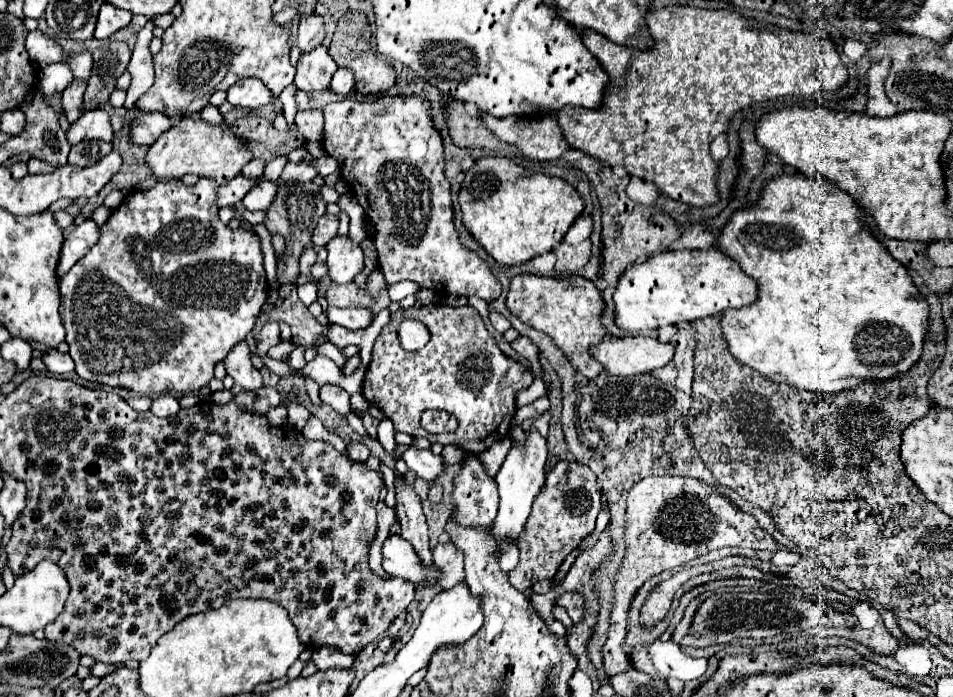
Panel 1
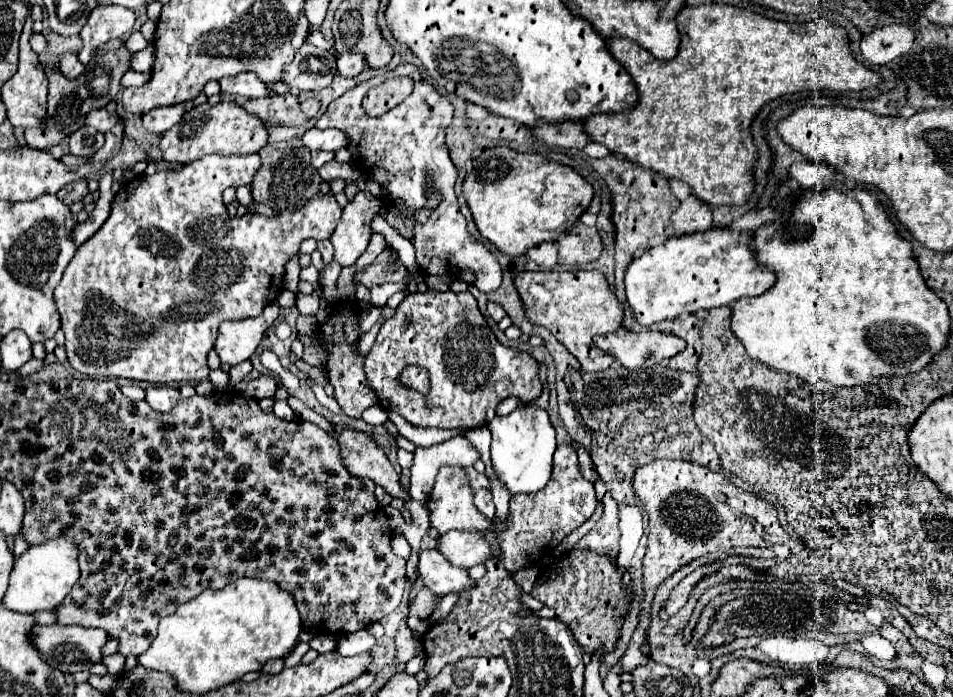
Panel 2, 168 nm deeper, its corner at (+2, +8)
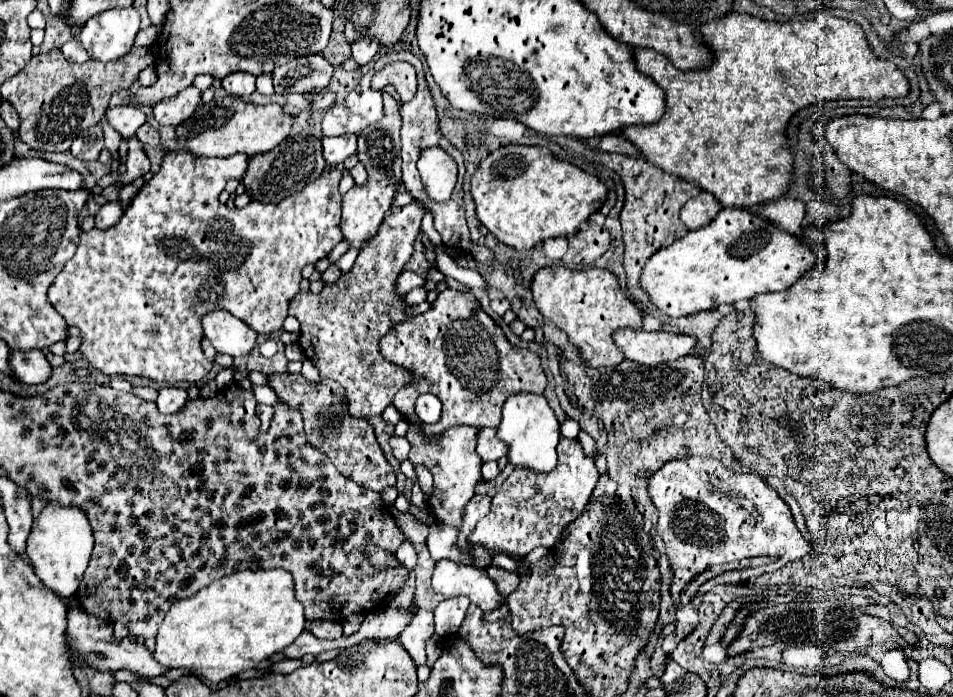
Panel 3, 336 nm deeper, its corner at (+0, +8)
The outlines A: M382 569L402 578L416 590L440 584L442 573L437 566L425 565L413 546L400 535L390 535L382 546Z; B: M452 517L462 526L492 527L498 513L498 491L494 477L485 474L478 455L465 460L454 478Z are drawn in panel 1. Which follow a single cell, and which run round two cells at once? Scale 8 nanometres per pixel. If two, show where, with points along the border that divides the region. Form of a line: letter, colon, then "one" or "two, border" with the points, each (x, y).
A: one
B: one

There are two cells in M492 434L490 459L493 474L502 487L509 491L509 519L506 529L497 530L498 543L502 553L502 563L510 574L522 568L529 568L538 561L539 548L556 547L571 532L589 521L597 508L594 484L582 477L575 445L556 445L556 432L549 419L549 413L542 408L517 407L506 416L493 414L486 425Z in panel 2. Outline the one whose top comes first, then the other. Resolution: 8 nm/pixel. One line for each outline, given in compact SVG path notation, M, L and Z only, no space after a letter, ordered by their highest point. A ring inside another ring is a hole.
M517 407L506 416L493 414L486 425L492 434L490 459L493 474L509 494L533 495L545 488L552 474L552 460L556 449L556 432L549 413L542 408Z
M556 445L549 483L537 494L518 494L509 501L506 529L497 530L502 563L510 574L538 561L539 548L556 547L571 532L589 521L597 508L594 484L582 477L575 445Z

